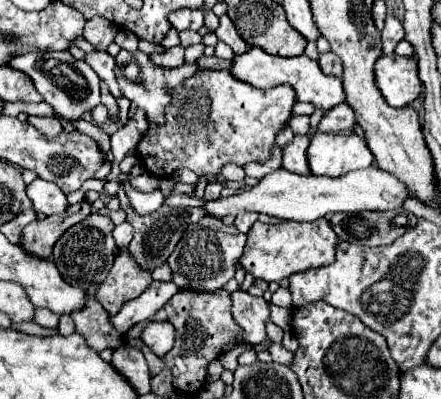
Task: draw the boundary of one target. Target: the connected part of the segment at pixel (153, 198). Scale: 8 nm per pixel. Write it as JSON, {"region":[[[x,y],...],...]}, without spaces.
{"region":[[[124,181],[124,189],[126,189],[126,195],[130,199],[130,205],[134,207],[134,211],[138,215],[148,215],[148,213],[154,213],[162,203],[164,203],[164,197],[158,189],[154,191],[148,191],[148,193],[142,193],[138,189],[134,189],[128,181]]]}

